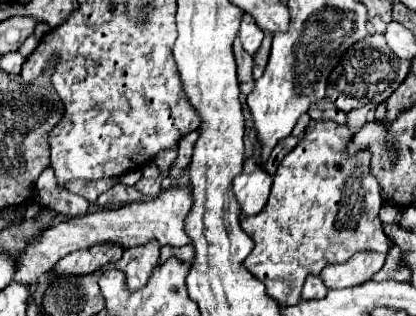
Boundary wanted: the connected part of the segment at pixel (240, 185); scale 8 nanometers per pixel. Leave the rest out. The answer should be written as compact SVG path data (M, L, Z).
M254 159L244 161L242 173L234 179L234 195L242 207L242 215L260 213L268 201L272 175L256 165Z

